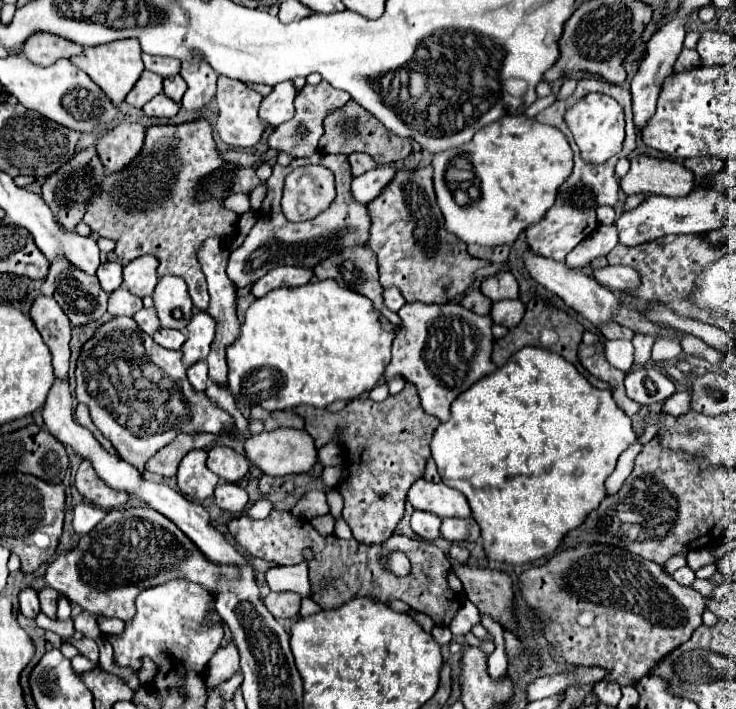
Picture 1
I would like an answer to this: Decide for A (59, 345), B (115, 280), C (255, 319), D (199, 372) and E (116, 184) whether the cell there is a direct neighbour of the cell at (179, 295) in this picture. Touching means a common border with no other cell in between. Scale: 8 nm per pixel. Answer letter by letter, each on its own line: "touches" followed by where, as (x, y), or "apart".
A: apart
B: apart
C: apart
D: apart
E: touches (184, 281)

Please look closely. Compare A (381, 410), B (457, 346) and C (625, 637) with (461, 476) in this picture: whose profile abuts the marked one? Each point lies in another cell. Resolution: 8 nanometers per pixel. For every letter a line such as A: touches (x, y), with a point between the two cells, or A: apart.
A: touches (431, 439)
B: touches (464, 391)
C: touches (554, 552)

